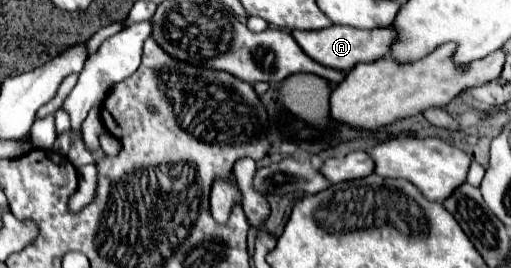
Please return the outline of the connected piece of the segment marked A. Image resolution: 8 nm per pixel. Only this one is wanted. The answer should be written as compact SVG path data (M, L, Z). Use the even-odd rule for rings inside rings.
M331 25L327 29L319 29L319 31L293 31L295 41L301 45L301 49L313 57L315 61L319 61L321 65L329 65L331 69L353 69L357 63L369 63L369 61L377 61L389 55L393 43L397 41L397 31L389 25L389 27L381 27L381 29L357 29L357 27L349 27L349 25Z

